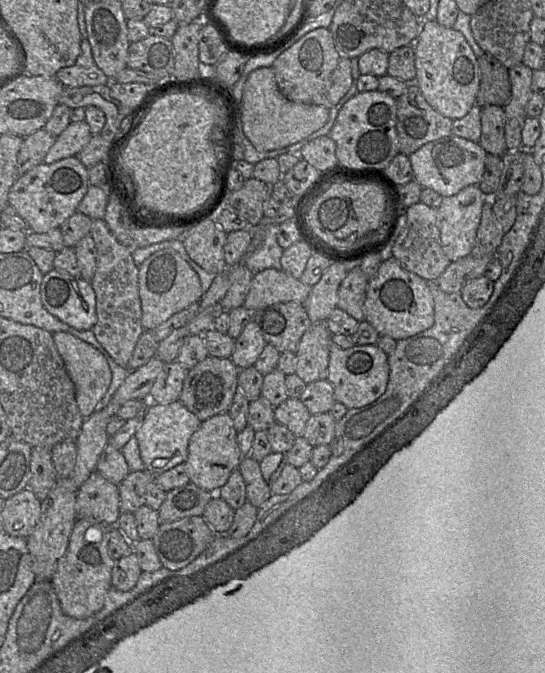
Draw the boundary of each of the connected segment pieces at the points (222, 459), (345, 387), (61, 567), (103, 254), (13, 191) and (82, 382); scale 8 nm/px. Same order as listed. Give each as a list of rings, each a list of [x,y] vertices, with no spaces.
[[[215,415],[200,421],[188,435],[181,466],[186,482],[206,493],[218,492],[231,470],[238,465],[240,459],[233,425],[229,417]]]
[[[374,343],[335,346],[327,366],[326,379],[334,387],[334,400],[347,408],[366,404],[377,398],[388,380],[388,362],[385,353]]]
[[[77,518],[64,555],[51,578],[63,612],[75,619],[85,619],[104,605],[112,587],[113,559],[108,552],[109,525],[94,518]]]
[[[92,219],[90,235],[97,251],[96,270],[91,280],[96,296],[97,322],[92,332],[115,362],[122,363],[144,332],[137,290],[138,267],[133,261],[132,252],[117,244],[117,238],[104,219]]]
[[[77,156],[60,159],[51,164],[41,163],[21,174],[9,190],[8,203],[35,233],[59,228],[73,215],[89,187],[88,168]]]
[[[55,332],[53,341],[60,354],[66,371],[75,386],[75,397],[83,418],[89,417],[103,398],[112,380],[112,373],[104,356],[91,344],[68,332]]]

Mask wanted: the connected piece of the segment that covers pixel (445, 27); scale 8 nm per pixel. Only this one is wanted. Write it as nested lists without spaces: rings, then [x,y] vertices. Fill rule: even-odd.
[[[427,18],[421,20],[420,27],[413,41],[415,83],[422,93],[435,108],[449,117],[465,113],[478,101],[481,66],[478,53],[467,40],[464,32],[452,22],[442,22],[438,18]]]

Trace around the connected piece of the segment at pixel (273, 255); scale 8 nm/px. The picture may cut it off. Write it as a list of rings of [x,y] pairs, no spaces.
[[[274,223],[268,231],[268,238],[263,249],[250,261],[245,268],[247,278],[263,270],[274,270],[277,273],[282,273],[281,255],[283,247],[278,239],[279,223]]]

